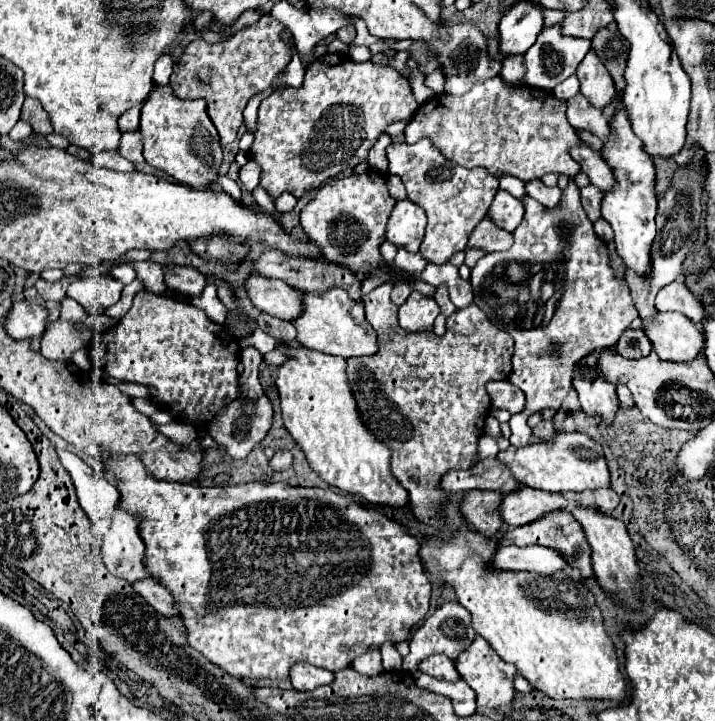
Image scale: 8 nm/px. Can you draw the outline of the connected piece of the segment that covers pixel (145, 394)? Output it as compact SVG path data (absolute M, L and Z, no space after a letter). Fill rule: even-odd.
M122 384L118 386L126 396L130 398L150 398L150 390L146 386L140 386L140 384Z

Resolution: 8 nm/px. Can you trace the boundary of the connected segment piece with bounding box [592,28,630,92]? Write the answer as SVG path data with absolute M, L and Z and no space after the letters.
M602 28L592 38L592 48L596 50L598 58L608 68L608 72L610 72L610 76L614 80L616 92L622 92L626 88L624 68L626 68L628 48L630 48L630 46L626 46L626 38L622 38L620 32L610 32L608 28Z

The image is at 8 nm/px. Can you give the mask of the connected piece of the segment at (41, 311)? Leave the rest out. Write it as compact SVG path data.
M14 300L8 312L6 330L16 340L22 340L22 338L40 340L46 332L48 318L50 318L50 310L46 306L30 304L26 300L20 300L20 302Z

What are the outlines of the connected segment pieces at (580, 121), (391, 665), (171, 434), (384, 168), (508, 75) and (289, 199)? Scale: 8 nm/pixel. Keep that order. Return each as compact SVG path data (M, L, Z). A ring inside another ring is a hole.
M576 94L568 100L568 118L574 128L588 130L602 142L608 142L608 138L612 136L608 118L602 114L602 110L590 106L590 102L582 94Z
M386 644L382 646L382 664L384 670L402 670L402 656L396 652L394 644Z
M170 422L170 424L164 424L164 426L154 424L154 428L156 428L160 434L166 434L166 438L170 438L170 440L176 442L176 444L188 442L190 438L196 438L196 436L198 436L194 426L182 424L182 422Z
M382 134L378 138L378 142L372 146L370 154L368 154L368 164L372 170L378 170L382 176L388 176L388 158L386 158L386 146L390 144L390 136L388 134Z
M522 56L506 58L506 60L502 62L500 74L502 74L502 78L506 78L506 82L526 84L526 82L524 82L524 74L522 74Z
M284 192L274 204L276 204L276 210L280 210L280 212L290 212L290 210L296 206L296 198L294 198L292 194Z

